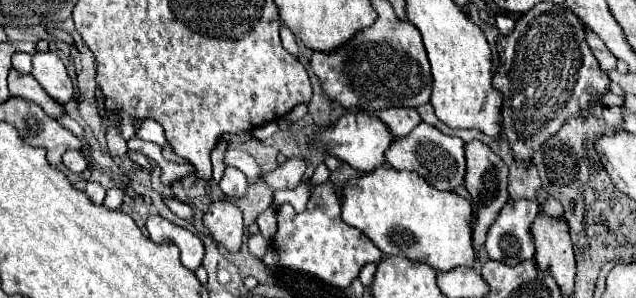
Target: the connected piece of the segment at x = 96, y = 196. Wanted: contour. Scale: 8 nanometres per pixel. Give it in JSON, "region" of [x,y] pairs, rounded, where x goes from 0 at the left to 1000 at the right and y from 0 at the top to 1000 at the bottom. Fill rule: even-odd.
{"region":[[[124,604],[118,611],[118,631],[121,638],[131,638],[149,685],[162,685],[162,664],[165,664],[165,631],[153,611],[140,611],[140,604]]]}

